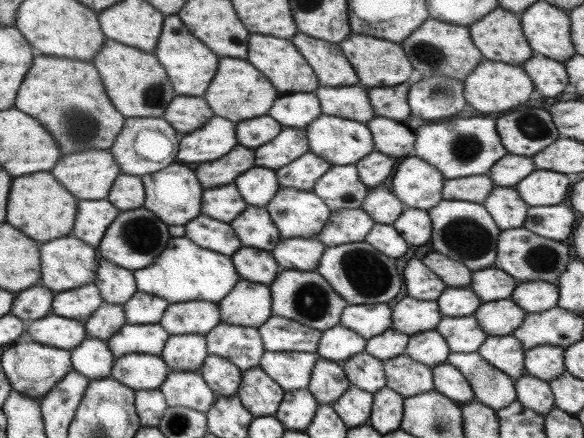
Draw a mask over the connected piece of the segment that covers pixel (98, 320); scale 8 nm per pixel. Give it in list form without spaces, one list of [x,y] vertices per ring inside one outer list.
[[[102,302],[83,323],[87,337],[106,341],[125,324],[125,314],[121,305]]]

